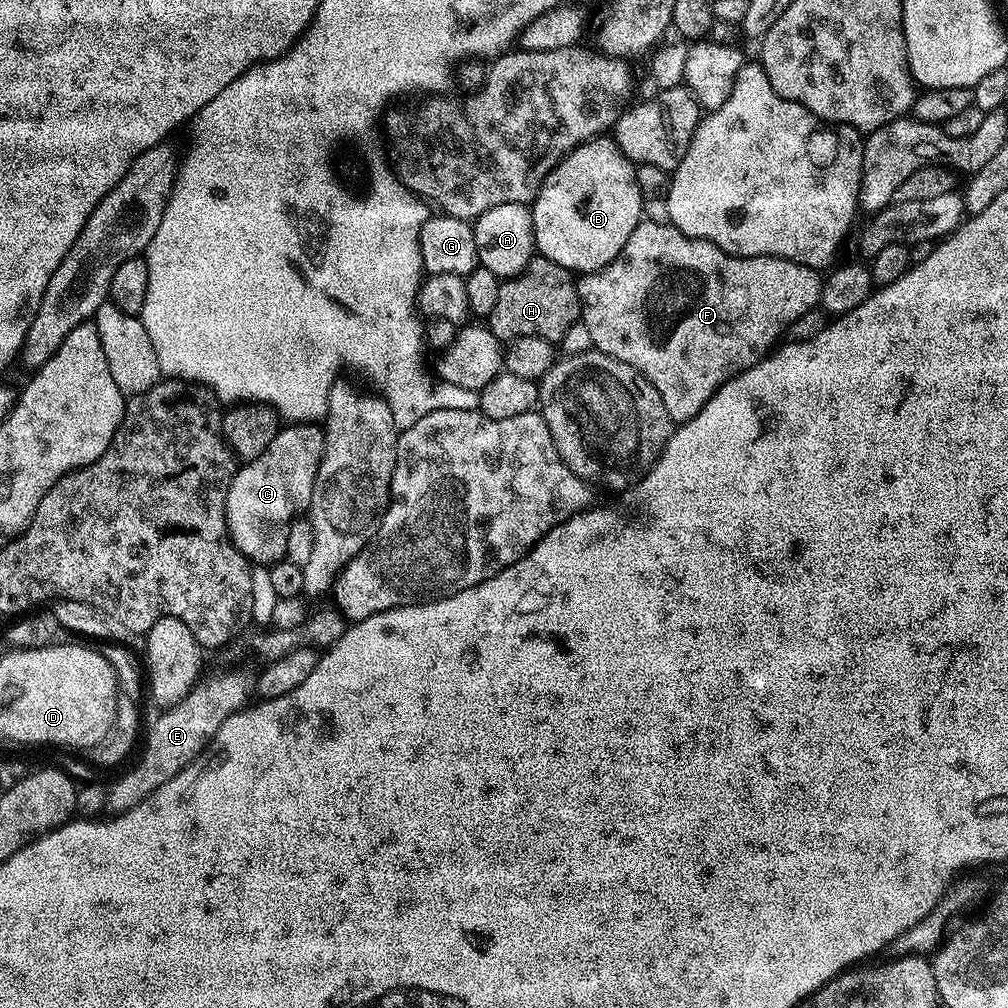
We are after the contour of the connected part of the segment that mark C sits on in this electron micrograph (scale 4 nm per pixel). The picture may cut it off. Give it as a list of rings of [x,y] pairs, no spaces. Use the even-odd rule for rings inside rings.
[[[319,423],[294,424],[281,427],[274,442],[258,454],[258,458],[241,463],[226,494],[224,513],[228,537],[240,553],[260,566],[271,566],[287,557],[289,524],[297,515],[296,503],[311,497],[316,468],[324,449],[324,433]]]

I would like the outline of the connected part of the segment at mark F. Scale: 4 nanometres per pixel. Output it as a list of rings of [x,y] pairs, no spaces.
[[[641,219],[640,224],[634,230],[634,234],[630,234],[630,238],[626,238],[626,246],[622,246],[622,250],[618,254],[618,258],[614,258],[614,262],[602,266],[596,272],[585,272],[576,281],[576,289],[580,295],[580,315],[590,332],[592,348],[604,355],[609,355],[610,358],[618,359],[619,362],[632,366],[634,370],[645,376],[650,385],[658,390],[658,395],[662,398],[663,405],[666,406],[666,411],[672,419],[673,425],[676,426],[685,424],[690,418],[694,418],[694,414],[698,414],[698,410],[702,410],[702,406],[706,406],[706,402],[710,402],[712,395],[726,381],[737,376],[739,372],[746,371],[752,364],[757,364],[758,361],[763,360],[773,345],[781,339],[779,336],[783,332],[784,334],[787,333],[792,324],[801,318],[802,314],[806,314],[807,311],[820,304],[821,287],[821,273],[805,264],[777,256],[732,256],[708,240],[696,240],[693,236],[682,234],[672,227],[671,223],[659,224],[646,219]]]

